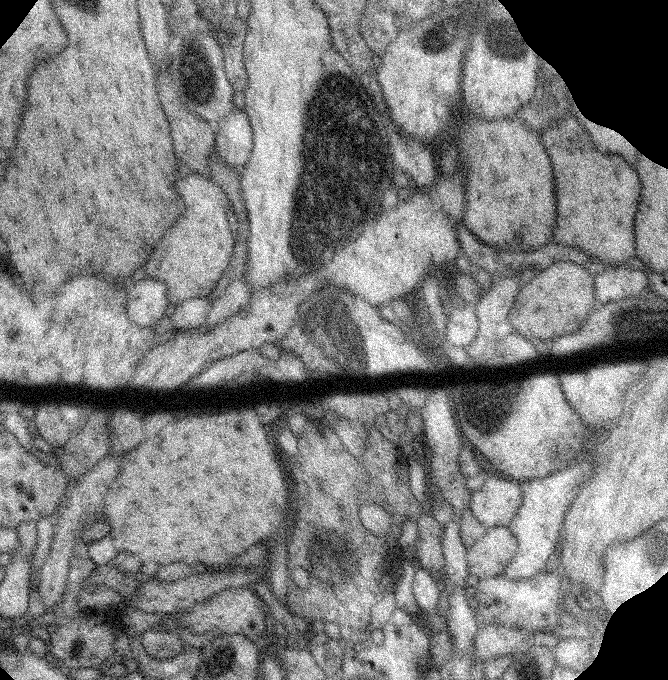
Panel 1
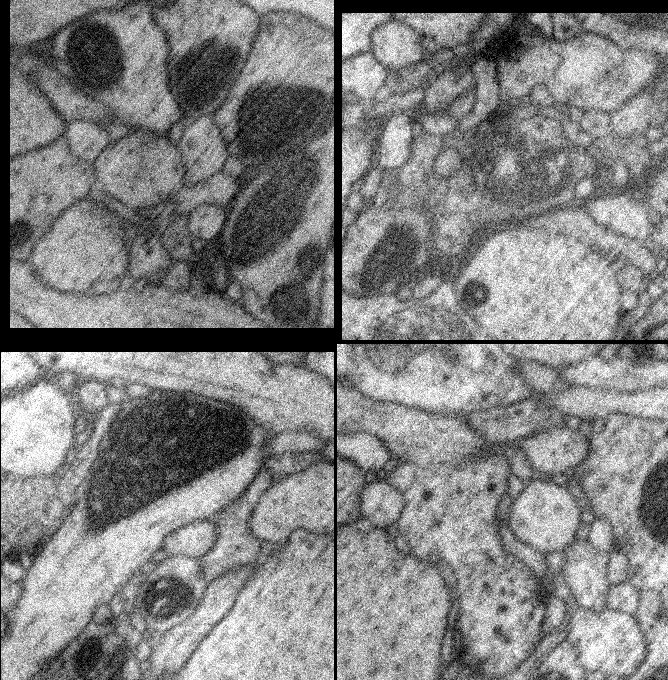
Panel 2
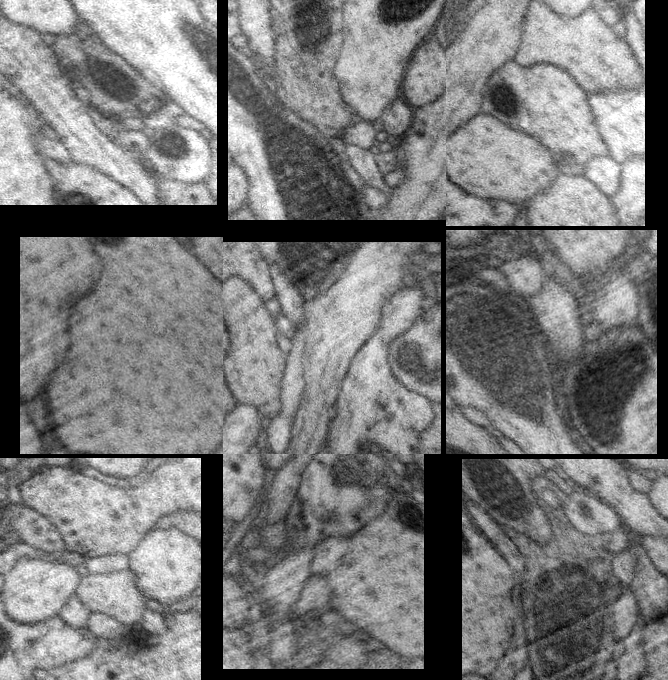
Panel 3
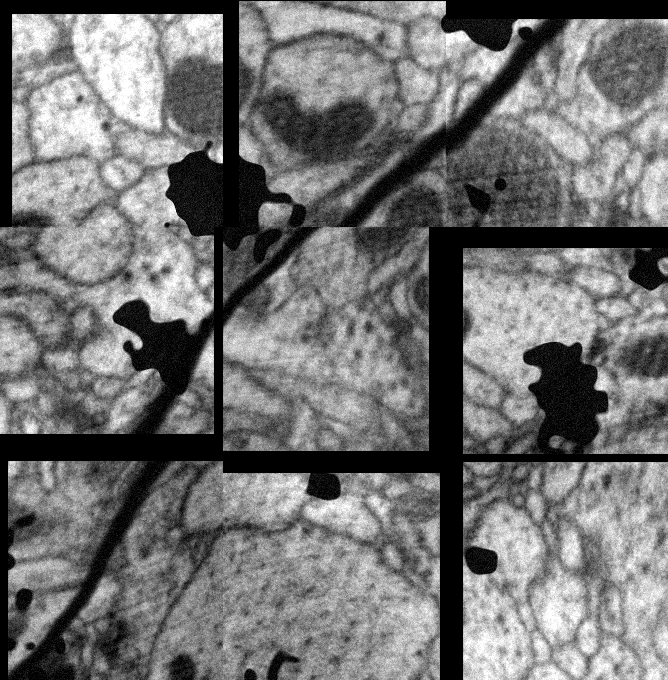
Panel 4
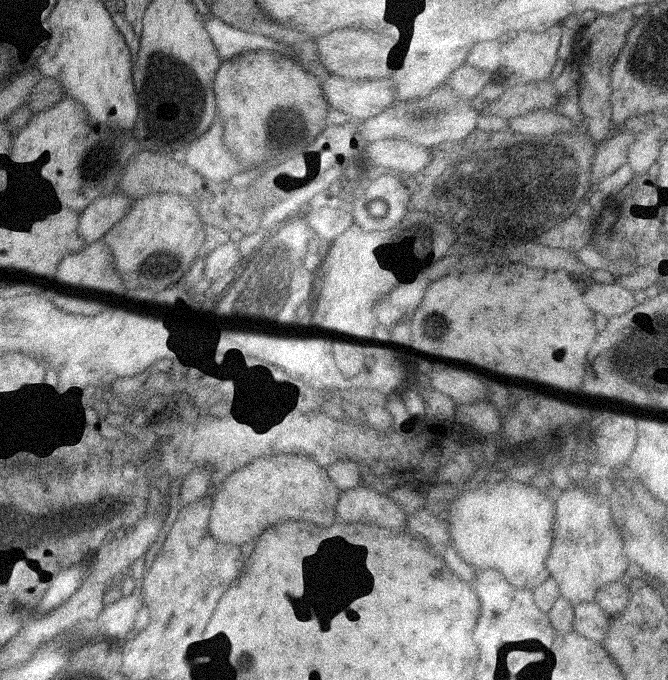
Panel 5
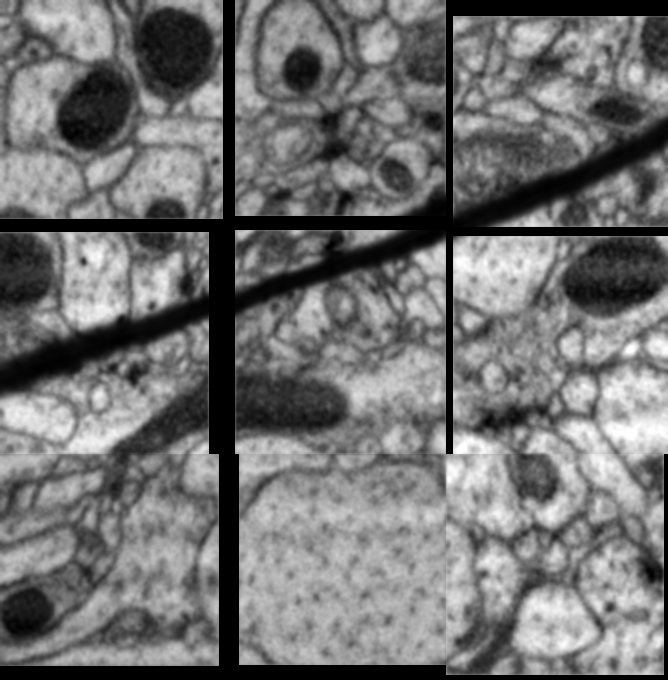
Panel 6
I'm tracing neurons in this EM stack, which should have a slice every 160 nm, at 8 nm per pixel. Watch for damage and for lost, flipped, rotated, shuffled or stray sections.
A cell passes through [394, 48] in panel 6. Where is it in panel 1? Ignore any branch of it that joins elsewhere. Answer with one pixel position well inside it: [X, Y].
[497, 501]

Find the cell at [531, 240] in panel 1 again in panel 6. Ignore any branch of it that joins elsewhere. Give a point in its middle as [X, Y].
[95, 300]

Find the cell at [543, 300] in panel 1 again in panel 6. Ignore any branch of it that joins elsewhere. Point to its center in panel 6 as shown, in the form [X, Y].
[163, 189]

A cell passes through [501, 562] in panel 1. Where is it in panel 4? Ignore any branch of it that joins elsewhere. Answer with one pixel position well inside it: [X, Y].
[431, 44]

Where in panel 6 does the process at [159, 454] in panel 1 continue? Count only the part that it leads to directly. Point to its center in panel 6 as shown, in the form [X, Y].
[491, 243]

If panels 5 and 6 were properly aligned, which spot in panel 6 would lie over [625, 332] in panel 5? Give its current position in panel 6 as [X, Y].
[588, 258]

